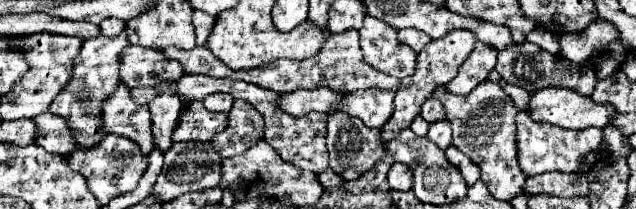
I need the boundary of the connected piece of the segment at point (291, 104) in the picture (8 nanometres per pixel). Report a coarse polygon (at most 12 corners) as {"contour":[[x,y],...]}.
{"contour":[[325,87],[285,94],[279,106],[291,116],[329,112],[343,94]]}

